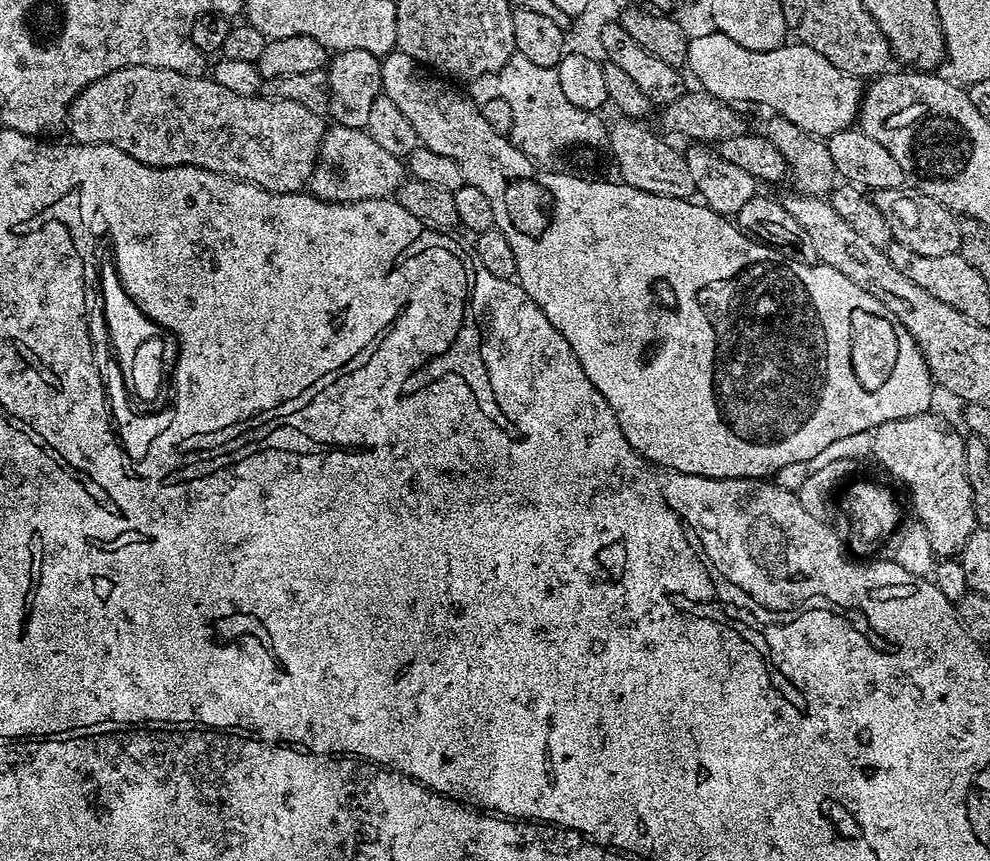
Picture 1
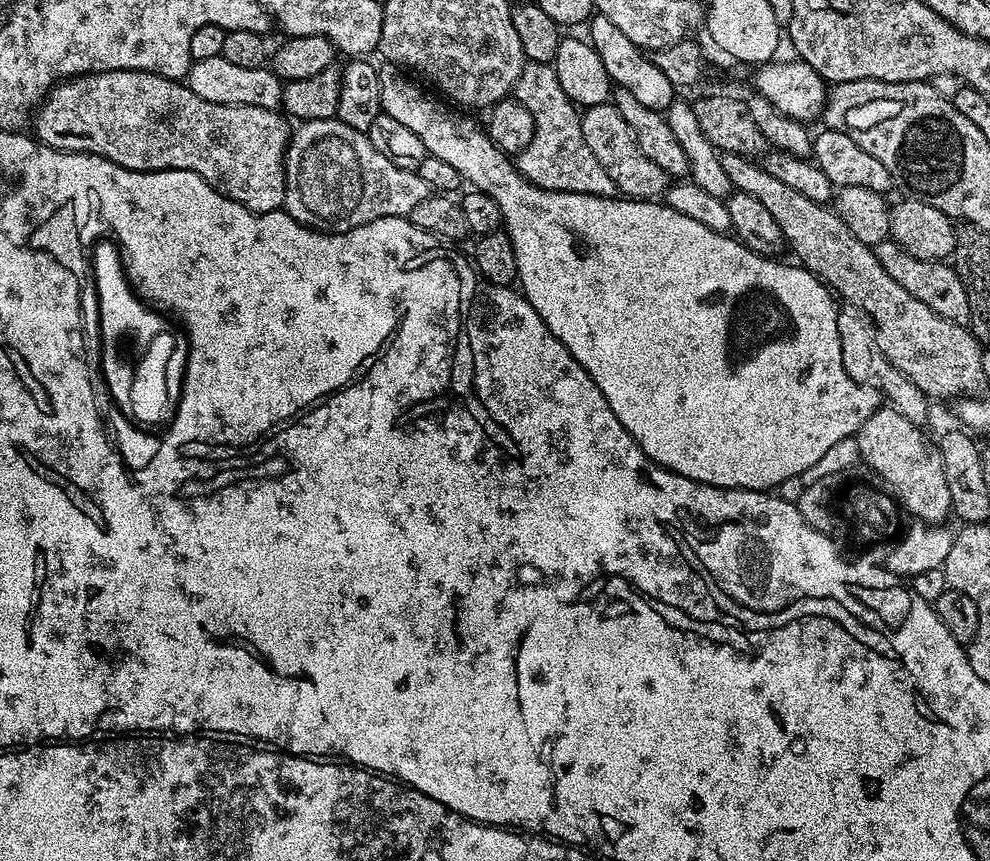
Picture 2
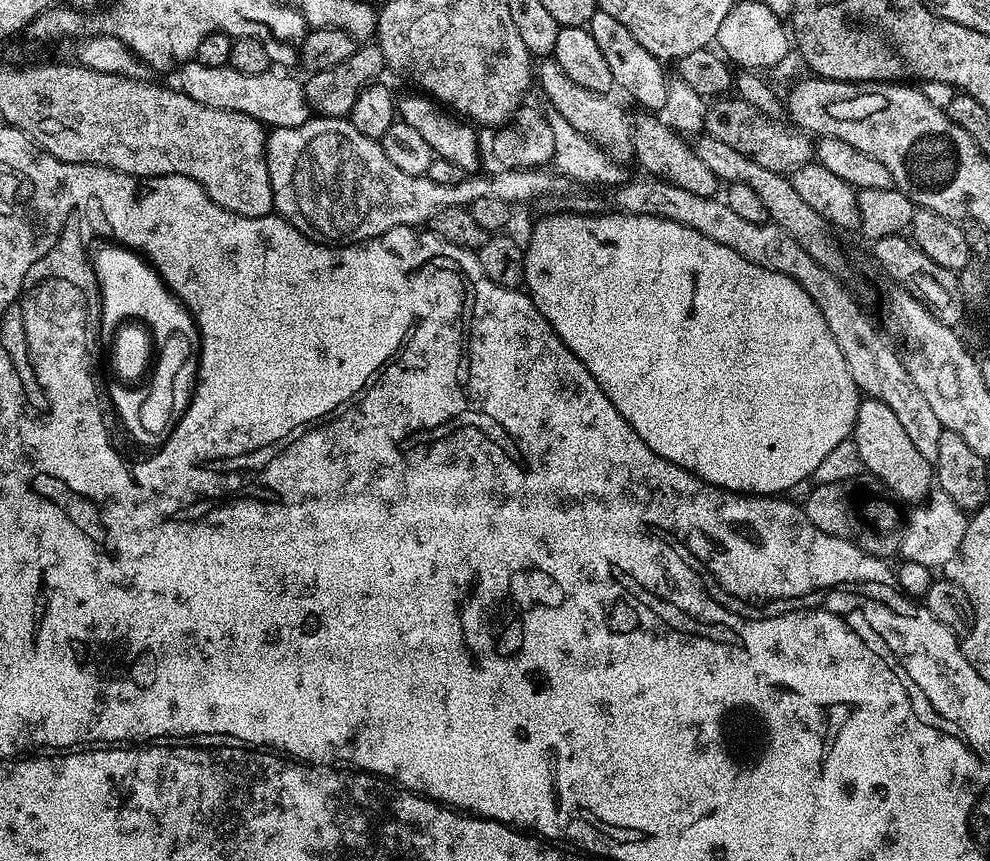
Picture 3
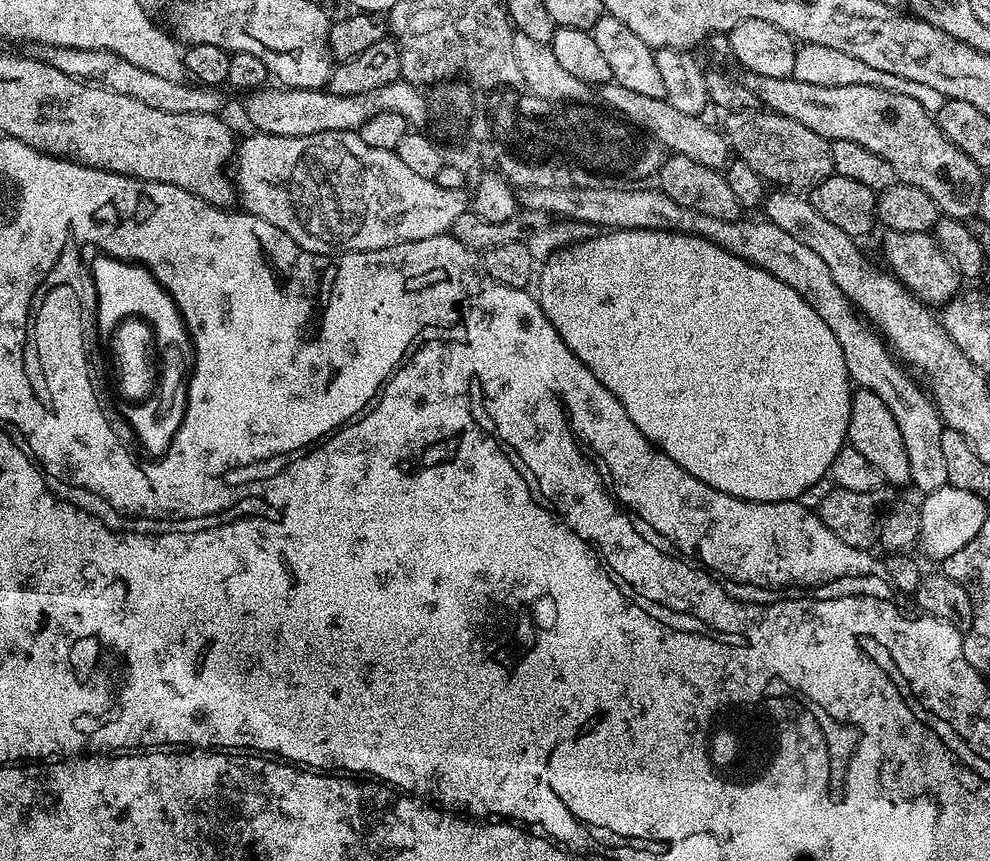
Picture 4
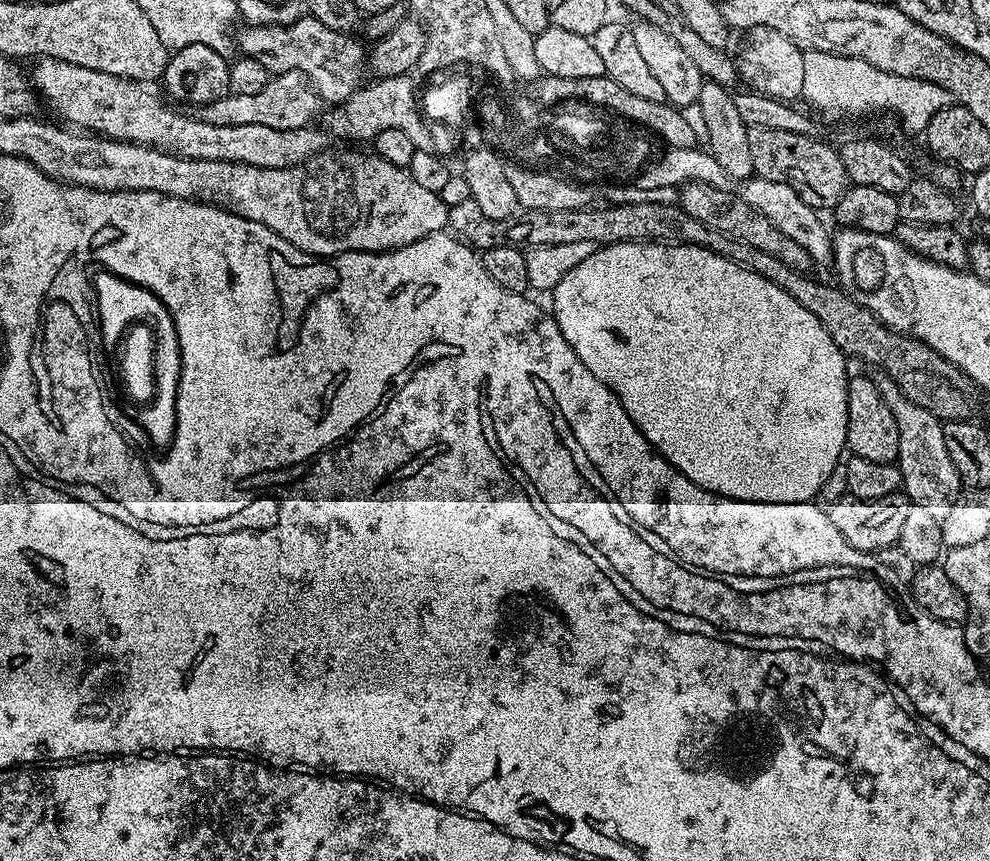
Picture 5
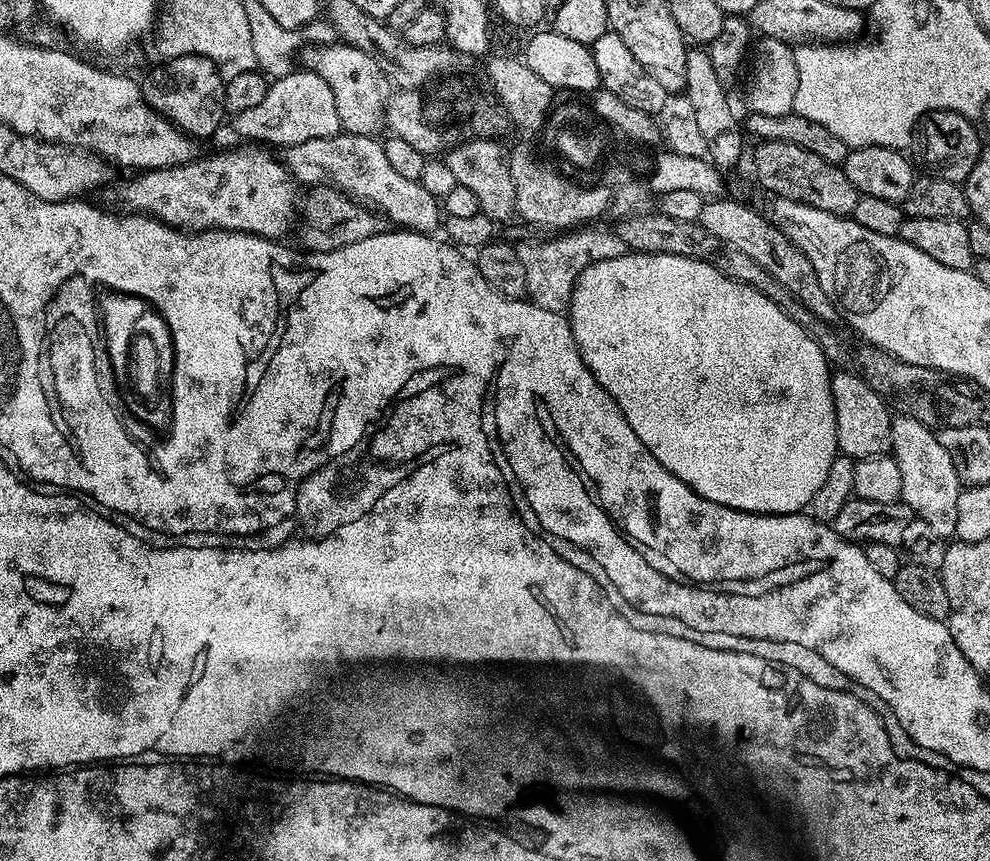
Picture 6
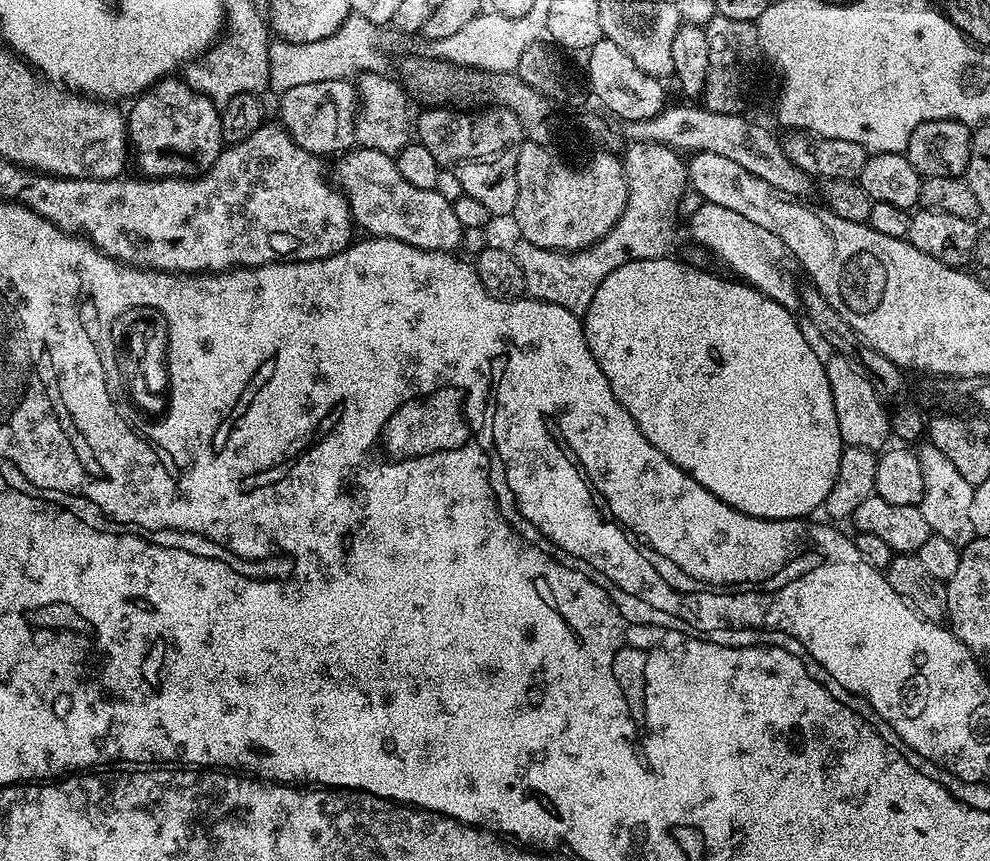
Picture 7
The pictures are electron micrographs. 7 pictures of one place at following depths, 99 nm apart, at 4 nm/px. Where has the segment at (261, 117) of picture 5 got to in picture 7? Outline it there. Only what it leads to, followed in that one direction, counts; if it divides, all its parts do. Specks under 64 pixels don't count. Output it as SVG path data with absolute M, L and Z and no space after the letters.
M351 79L294 86L283 92L279 100L279 123L292 135L294 142L302 146L302 150L327 158L331 152L343 154L356 144L358 88Z

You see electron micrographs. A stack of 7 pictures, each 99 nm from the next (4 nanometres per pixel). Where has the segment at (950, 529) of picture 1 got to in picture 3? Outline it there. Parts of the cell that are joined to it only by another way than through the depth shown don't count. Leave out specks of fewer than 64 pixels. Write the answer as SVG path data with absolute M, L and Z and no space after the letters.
M861 399L856 415L854 439L858 454L862 454L865 469L873 472L890 491L904 500L920 502L933 491L934 468L914 447L906 430L898 423L894 410L877 400Z

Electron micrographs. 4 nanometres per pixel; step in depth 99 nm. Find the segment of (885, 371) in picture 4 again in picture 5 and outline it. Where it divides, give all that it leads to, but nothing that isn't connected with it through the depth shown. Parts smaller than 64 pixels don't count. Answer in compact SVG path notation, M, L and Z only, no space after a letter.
M886 375L876 380L878 390L890 406L894 414L894 422L898 422L898 467L902 478L903 495L911 503L926 506L933 510L944 510L956 503L962 495L962 485L958 478L958 470L954 470L954 462L950 462L950 454L946 454L946 438L944 424L930 414L930 410L922 410L922 406L914 406L898 390L898 386Z

